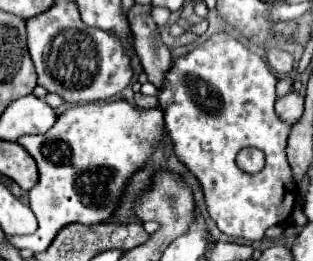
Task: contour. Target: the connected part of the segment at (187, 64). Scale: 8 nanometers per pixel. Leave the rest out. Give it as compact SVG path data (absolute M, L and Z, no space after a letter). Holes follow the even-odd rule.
M218 32L214 34L212 38L208 38L206 42L202 42L198 48L194 48L192 52L180 56L180 58L174 58L172 62L172 68L170 72L166 74L164 78L164 84L158 92L158 100L160 100L160 108L164 112L164 120L166 120L166 130L168 134L172 136L172 144L174 144L174 154L176 158L196 176L196 180L200 182L202 186L202 192L204 192L204 202L206 202L206 210L208 210L208 216L216 222L216 226L220 228L222 234L228 234L228 236L234 236L234 238L246 238L246 240L260 240L260 236L264 236L264 232L270 228L270 226L276 226L276 224L282 224L290 212L292 212L292 206L294 206L294 200L296 200L296 184L292 182L292 170L290 170L290 164L286 160L286 140L288 140L288 132L290 132L290 126L286 126L274 112L274 102L276 102L276 76L274 72L270 70L270 66L256 54L252 52L250 48L246 48L238 38L226 34L226 32ZM248 146L254 146L254 148L260 148L264 154L266 154L266 166L262 172L258 174L246 174L242 172L238 166L236 166L236 154L242 150L242 148L248 148Z

